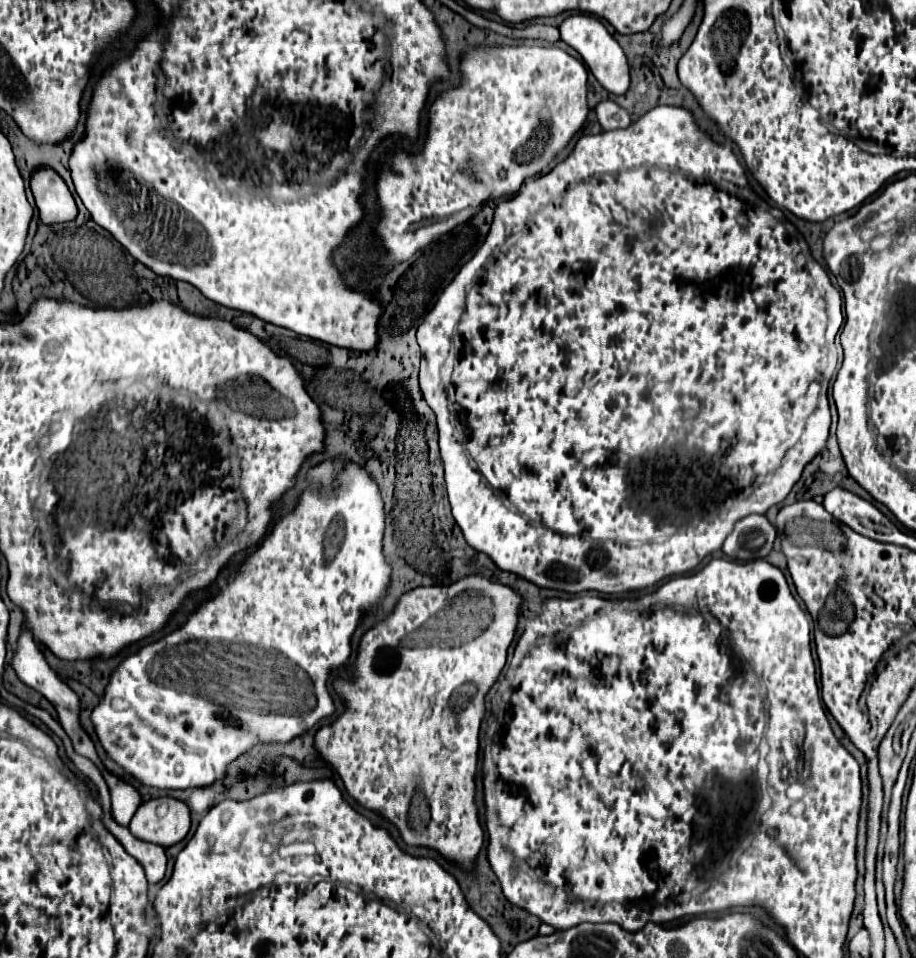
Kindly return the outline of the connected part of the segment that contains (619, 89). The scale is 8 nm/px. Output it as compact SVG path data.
M573 14L569 18L565 18L559 26L561 32L561 40L567 42L571 48L575 48L583 62L589 66L589 70L593 72L593 76L599 80L599 84L613 92L613 94L625 94L629 88L629 64L627 58L621 50L621 46L617 44L617 40L607 32L607 28L593 16L585 16L585 14Z

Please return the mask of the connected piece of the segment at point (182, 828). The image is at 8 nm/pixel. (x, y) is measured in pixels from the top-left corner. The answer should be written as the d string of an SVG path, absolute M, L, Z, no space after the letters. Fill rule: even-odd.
M157 798L157 800L143 802L137 808L129 824L129 830L139 840L169 848L187 836L189 808L185 802L179 802L175 798ZM159 804L167 804L167 814L163 818L157 818L155 814Z

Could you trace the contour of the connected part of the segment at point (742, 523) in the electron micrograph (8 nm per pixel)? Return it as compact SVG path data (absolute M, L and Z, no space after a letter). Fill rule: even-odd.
M745 516L733 528L723 544L723 552L733 560L765 558L775 542L775 528L765 516Z

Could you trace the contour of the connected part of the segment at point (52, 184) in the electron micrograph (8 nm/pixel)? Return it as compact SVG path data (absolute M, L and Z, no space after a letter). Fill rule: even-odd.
M39 168L31 178L31 192L39 208L41 224L53 226L77 218L75 200L63 178L51 168Z

